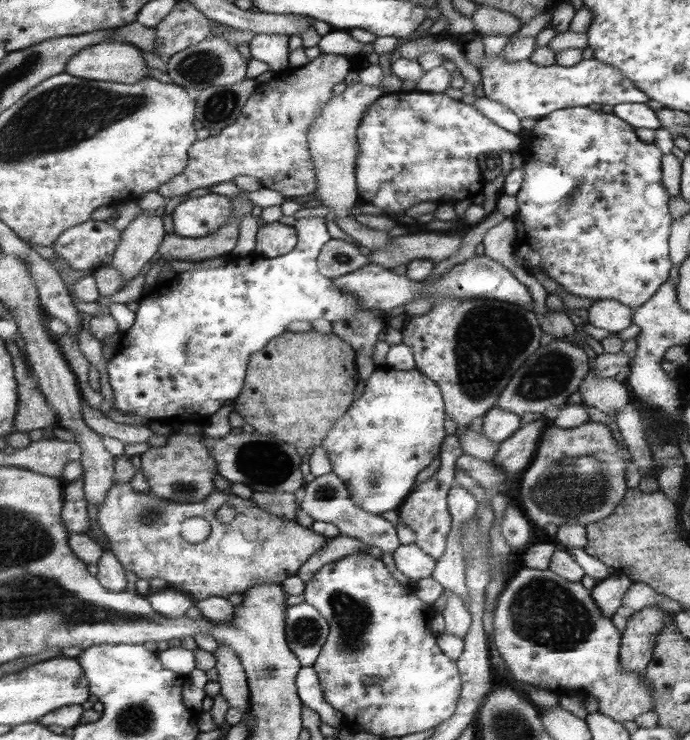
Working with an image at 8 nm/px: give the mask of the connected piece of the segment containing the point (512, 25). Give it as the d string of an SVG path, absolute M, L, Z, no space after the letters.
M479 5L472 14L474 34L481 36L505 35L510 37L522 28L522 23L510 12L502 12L497 8Z

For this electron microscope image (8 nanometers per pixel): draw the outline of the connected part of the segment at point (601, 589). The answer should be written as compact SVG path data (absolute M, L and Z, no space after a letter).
M615 573L603 581L597 582L598 586L590 592L593 601L600 606L601 615L604 618L613 618L622 606L624 595L632 584L630 576L623 573Z

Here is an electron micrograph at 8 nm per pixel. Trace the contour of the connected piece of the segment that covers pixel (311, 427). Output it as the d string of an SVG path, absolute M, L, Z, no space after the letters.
M315 329L304 333L287 331L251 357L246 385L234 403L234 410L262 435L290 443L296 449L321 446L334 424L340 417L345 416L353 403L354 388L358 382L358 372L354 364L357 356L354 356L354 351L348 342L344 342L333 332L319 333Z

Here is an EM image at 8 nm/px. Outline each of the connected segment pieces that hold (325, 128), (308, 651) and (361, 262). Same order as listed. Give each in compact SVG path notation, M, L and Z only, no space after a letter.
M360 82L347 86L344 93L334 96L334 99L328 102L311 126L309 146L319 182L316 199L320 199L322 205L328 206L334 212L329 214L328 218L348 217L350 209L355 206L360 197L356 177L359 154L357 128L361 125L362 117L365 116L370 105L383 95L382 88L373 88Z
M304 600L294 606L286 607L285 635L288 639L289 649L300 659L301 665L312 667L322 650L323 644L327 641L329 624L313 606Z
M330 240L321 248L318 266L321 273L329 279L353 273L370 263L356 245L342 240Z

